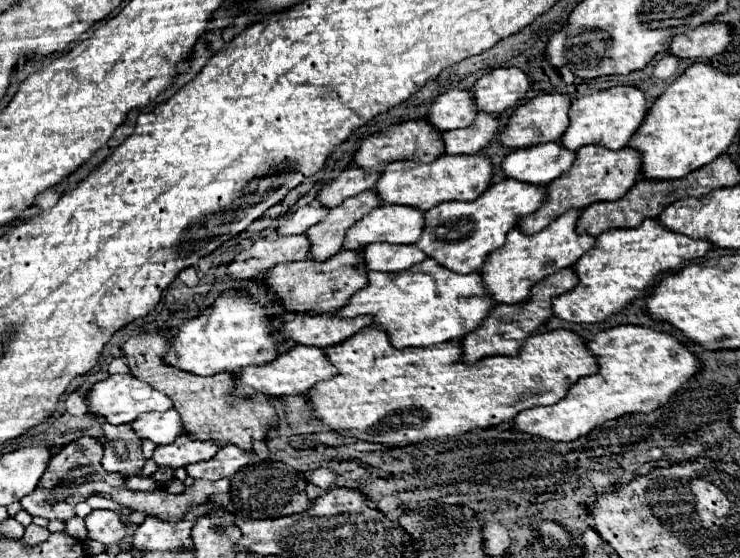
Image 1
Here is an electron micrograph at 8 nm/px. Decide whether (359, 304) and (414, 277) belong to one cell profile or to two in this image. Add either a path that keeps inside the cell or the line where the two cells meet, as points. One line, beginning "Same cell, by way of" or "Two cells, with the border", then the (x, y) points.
Same cell, by way of (365, 298), (406, 301), (425, 282)

